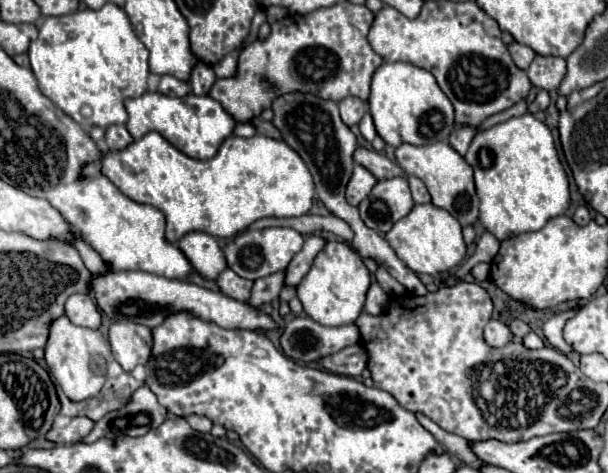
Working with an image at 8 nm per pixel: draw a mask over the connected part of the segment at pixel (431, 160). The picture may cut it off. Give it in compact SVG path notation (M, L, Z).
M436 142L436 144L426 144L426 146L400 144L396 148L394 156L396 156L398 166L406 174L416 176L426 184L434 206L448 210L462 226L476 222L476 218L478 218L478 196L474 190L472 168L464 160L464 156L460 156L450 144L446 144L446 142Z

